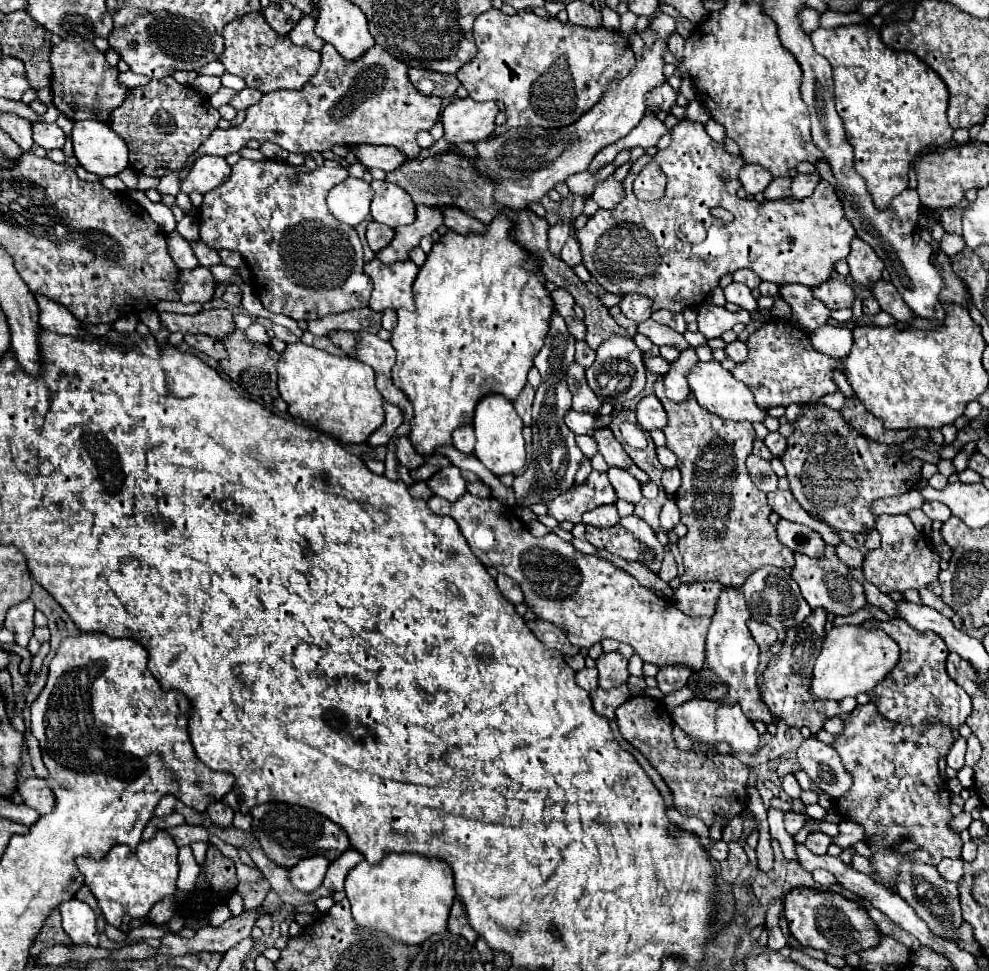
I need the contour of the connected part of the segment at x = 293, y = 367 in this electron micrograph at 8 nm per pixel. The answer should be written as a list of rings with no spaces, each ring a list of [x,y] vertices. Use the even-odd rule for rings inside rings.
[[[301,341],[289,343],[281,353],[281,359],[277,361],[277,373],[279,373],[279,393],[281,399],[289,405],[289,413],[293,417],[317,425],[321,431],[331,433],[343,443],[365,443],[367,437],[375,429],[379,429],[385,421],[385,411],[383,411],[385,399],[375,387],[375,371],[353,357],[331,355],[327,351],[321,351],[313,345],[305,345]]]

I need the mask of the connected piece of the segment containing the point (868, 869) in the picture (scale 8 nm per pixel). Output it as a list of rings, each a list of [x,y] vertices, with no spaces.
[[[855,854],[853,856],[851,864],[853,868],[857,869],[859,872],[865,873],[866,875],[872,877],[875,875],[869,860],[859,854]]]

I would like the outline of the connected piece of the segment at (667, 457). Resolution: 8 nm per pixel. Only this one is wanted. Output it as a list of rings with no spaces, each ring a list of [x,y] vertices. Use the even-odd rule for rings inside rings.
[[[667,447],[657,449],[657,457],[659,457],[659,463],[661,463],[665,469],[677,467],[677,457],[675,457],[675,453],[671,453]]]

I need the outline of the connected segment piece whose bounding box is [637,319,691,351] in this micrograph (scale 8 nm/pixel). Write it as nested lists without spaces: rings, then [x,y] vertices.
[[[647,319],[645,323],[639,323],[639,325],[637,325],[637,331],[643,333],[645,337],[649,337],[649,339],[651,339],[655,345],[659,345],[659,347],[661,347],[661,345],[669,345],[669,347],[675,347],[675,349],[679,349],[679,351],[691,347],[681,333],[677,333],[677,331],[665,327],[665,325],[659,325],[659,323],[651,321],[651,319]]]

